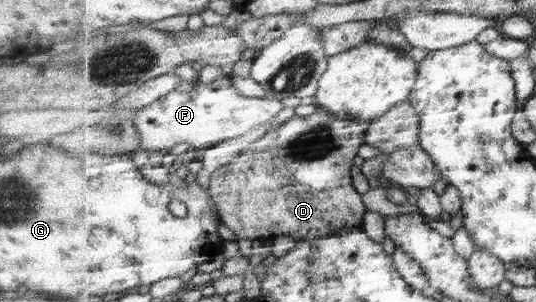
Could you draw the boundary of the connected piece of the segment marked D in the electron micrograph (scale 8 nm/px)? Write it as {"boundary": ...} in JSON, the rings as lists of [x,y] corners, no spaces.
{"boundary":[[[328,111],[314,112],[310,116],[292,116],[281,127],[258,139],[250,149],[232,161],[230,165],[218,169],[210,183],[210,193],[220,209],[223,224],[233,233],[233,240],[274,238],[288,235],[299,240],[313,240],[337,233],[342,228],[362,226],[367,212],[363,195],[358,193],[352,181],[352,167],[358,156],[358,147],[365,143],[366,130],[372,121],[340,119]]]}

